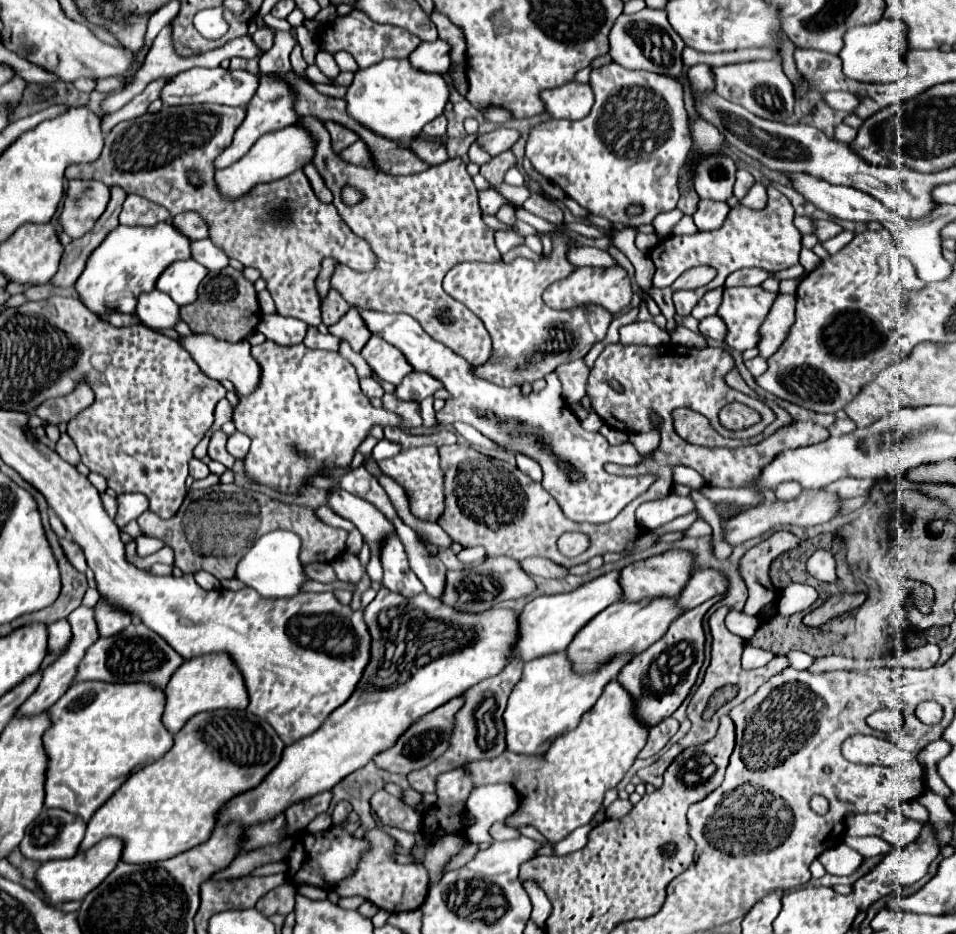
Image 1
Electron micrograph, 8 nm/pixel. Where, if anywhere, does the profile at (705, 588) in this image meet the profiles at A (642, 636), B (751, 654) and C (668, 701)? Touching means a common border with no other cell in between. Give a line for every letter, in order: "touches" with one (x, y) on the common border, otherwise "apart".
A: touches (678, 604)
B: apart
C: touches (705, 601)

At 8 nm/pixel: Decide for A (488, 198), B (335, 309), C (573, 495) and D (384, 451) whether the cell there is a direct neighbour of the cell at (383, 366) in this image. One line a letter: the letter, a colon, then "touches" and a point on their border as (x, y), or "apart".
A: apart
B: apart
C: touches (395, 347)
D: apart

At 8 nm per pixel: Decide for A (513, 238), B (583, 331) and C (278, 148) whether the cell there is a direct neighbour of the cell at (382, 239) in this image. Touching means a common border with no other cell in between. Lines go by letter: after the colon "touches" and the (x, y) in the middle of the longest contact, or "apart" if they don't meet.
A: touches (495, 245)
B: touches (468, 307)
C: touches (313, 136)

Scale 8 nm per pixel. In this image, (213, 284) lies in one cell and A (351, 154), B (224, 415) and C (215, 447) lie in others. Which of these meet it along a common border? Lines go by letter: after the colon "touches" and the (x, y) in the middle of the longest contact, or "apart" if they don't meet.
A: apart
B: apart
C: apart

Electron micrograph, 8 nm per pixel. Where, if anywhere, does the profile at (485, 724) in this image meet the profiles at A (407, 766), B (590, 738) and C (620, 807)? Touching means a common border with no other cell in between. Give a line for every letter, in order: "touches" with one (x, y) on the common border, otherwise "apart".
A: touches (449, 739)
B: touches (466, 767)
C: apart

